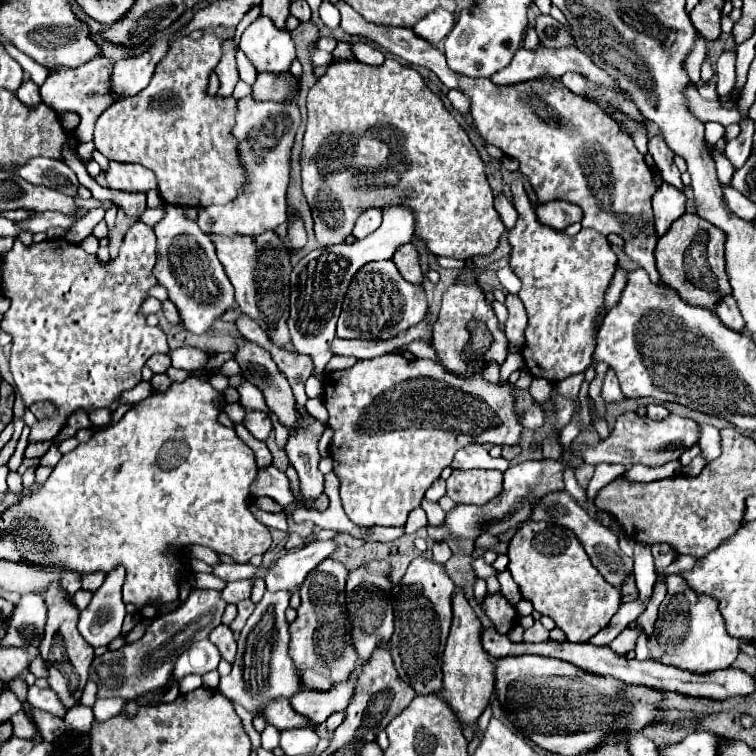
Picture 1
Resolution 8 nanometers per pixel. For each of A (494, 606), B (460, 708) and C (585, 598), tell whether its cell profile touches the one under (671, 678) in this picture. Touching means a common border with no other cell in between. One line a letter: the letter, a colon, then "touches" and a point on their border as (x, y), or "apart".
A: touches (499, 632)
B: touches (484, 647)
C: touches (576, 642)

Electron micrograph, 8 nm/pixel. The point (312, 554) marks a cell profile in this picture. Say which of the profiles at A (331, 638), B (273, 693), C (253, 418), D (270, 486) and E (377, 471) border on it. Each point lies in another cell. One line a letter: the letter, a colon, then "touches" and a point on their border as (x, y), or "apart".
A: touches (312, 570)
B: touches (278, 591)
C: apart
D: apart
E: apart

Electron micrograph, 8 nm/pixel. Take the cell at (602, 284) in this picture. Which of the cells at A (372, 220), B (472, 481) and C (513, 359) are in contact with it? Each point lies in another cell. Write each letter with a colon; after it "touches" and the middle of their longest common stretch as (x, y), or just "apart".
A: apart
B: apart
C: touches (523, 358)

